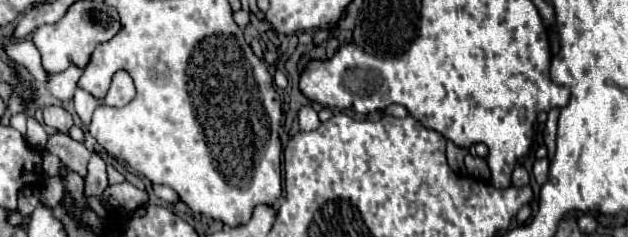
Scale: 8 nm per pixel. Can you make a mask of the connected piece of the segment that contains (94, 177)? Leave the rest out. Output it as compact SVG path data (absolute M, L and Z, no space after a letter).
M99 153L91 155L89 161L89 173L85 177L85 193L87 195L99 195L107 189L107 173L105 173L105 161Z

